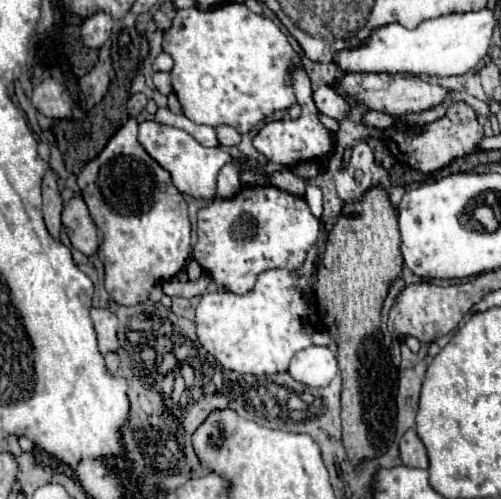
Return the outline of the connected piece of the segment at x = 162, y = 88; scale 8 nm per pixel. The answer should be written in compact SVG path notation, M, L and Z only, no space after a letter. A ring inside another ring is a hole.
M154 73L152 79L154 79L156 89L158 89L162 95L172 93L172 87L170 87L170 73Z

